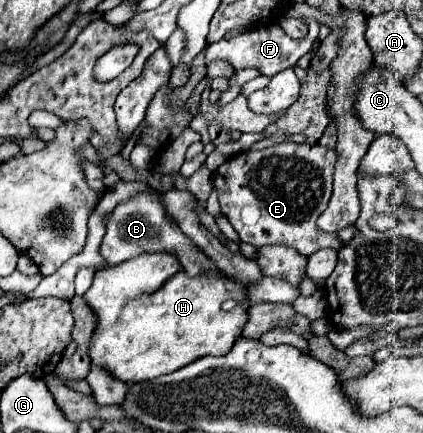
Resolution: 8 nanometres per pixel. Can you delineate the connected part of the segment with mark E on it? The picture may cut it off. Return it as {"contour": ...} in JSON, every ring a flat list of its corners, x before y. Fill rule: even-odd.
{"contour":[[274,144,264,150,248,150,238,156,228,158,222,166,214,172,214,188,218,190,218,202,222,214,230,220,234,230,238,232,242,242,248,242,256,248,268,244,282,244,298,250,302,256,310,256,322,248,340,248,336,234,322,234,316,228,318,216,326,210,328,200,332,196,332,176,336,168,338,156,336,150,330,150,320,144],[256,208,256,216,242,216,242,210]]}

